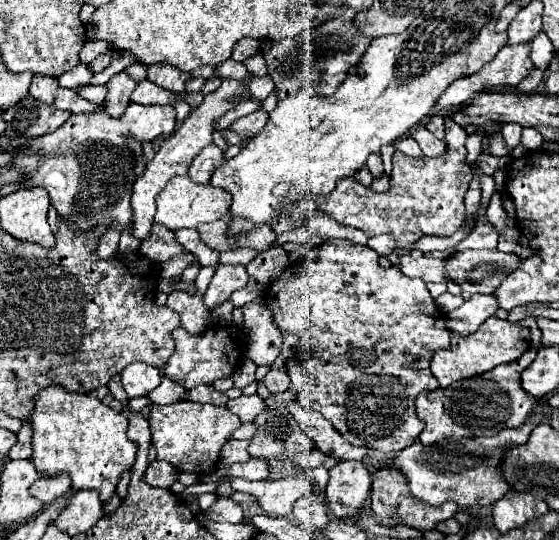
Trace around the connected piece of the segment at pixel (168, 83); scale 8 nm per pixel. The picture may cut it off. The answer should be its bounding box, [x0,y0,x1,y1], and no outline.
[148,65,190,91]

